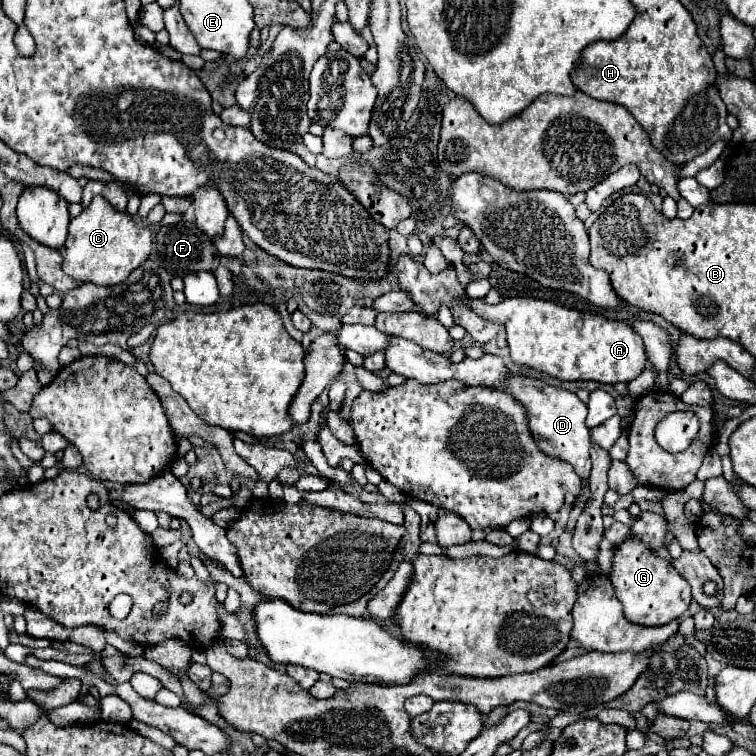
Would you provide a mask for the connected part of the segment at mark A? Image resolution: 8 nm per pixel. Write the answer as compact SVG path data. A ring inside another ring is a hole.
M458 298L458 304L466 304L472 308L478 316L490 322L500 322L506 328L508 336L508 348L510 356L516 364L530 366L538 372L544 372L548 376L560 378L560 380L594 380L602 384L616 384L616 382L630 382L646 366L646 354L644 354L644 344L638 334L632 332L632 328L626 322L610 320L602 314L590 314L590 312L580 312L572 308L564 308L560 304L548 302L548 300L536 300L536 298L506 298L496 306L490 306L484 302L484 298L478 300L462 300Z

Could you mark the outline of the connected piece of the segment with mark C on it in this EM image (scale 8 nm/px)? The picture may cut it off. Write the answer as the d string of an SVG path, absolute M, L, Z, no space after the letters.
M94 196L90 206L70 220L62 250L62 270L78 282L112 286L126 280L130 272L148 258L150 250L152 230L146 224L134 220L126 212L118 212L106 198Z

